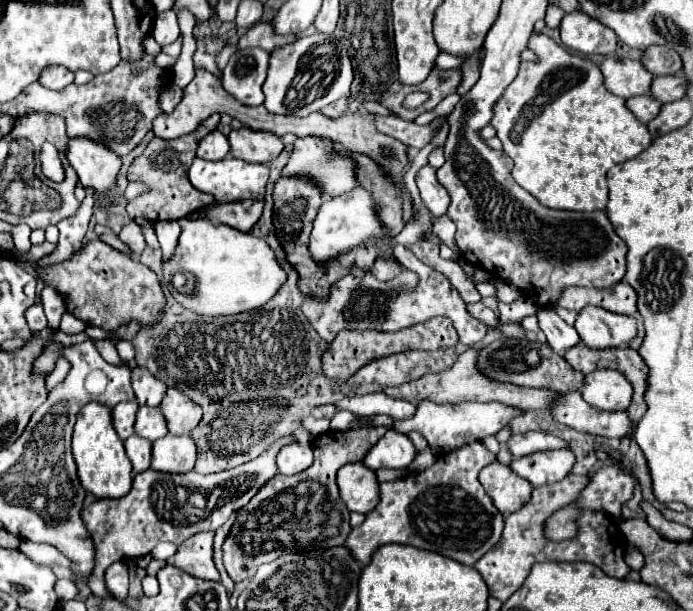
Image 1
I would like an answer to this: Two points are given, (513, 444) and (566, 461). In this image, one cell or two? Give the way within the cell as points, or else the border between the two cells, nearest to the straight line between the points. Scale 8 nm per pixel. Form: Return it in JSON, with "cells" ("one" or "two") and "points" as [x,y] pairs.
{"cells":"two","points":[[514,458],[530,456],[534,453],[546,452],[549,450],[560,450],[569,448]]}

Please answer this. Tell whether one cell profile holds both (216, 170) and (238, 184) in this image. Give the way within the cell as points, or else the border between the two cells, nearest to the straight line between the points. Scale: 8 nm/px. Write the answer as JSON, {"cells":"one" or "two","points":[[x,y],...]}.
{"cells":"one","points":[[229,175]]}

